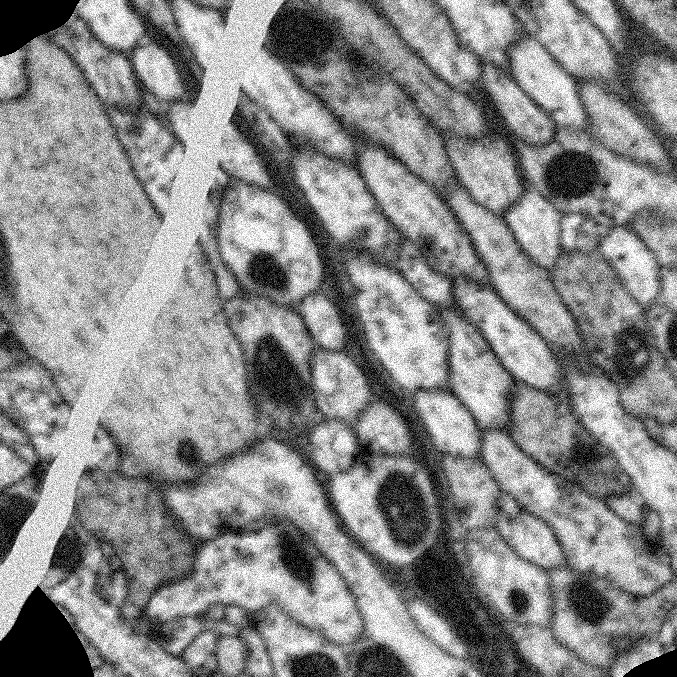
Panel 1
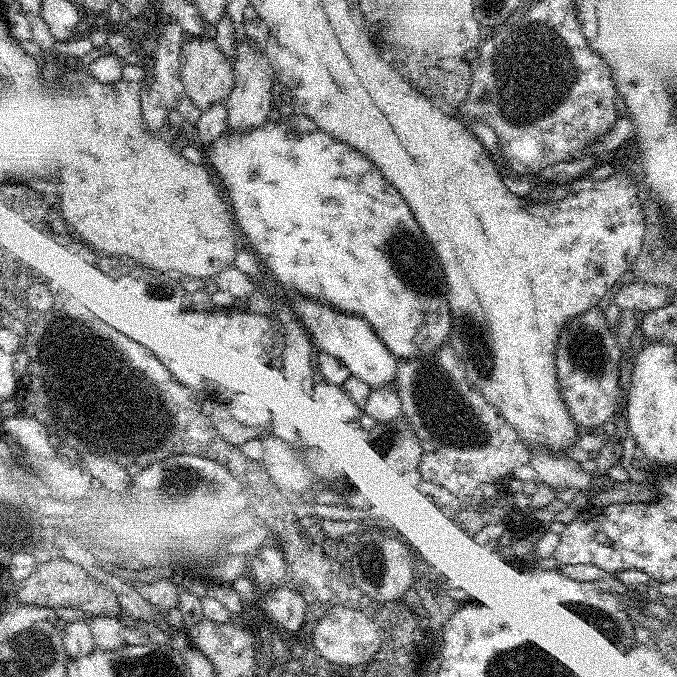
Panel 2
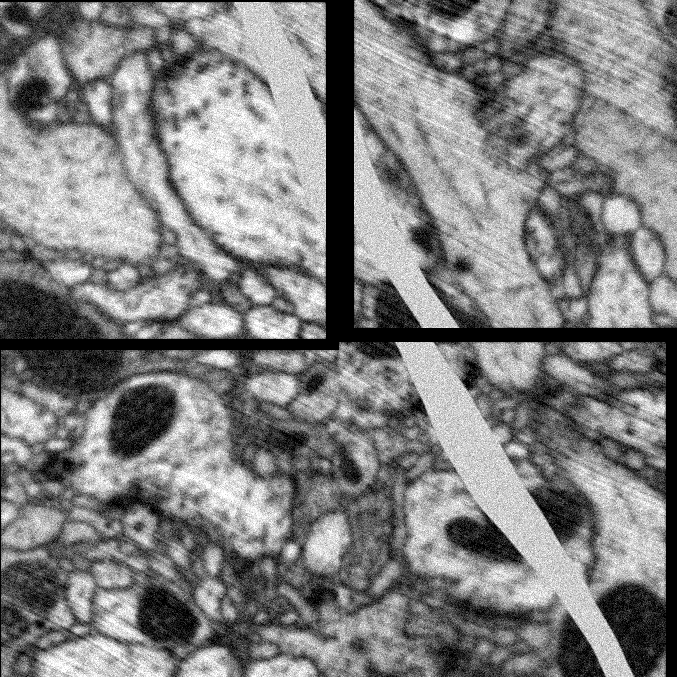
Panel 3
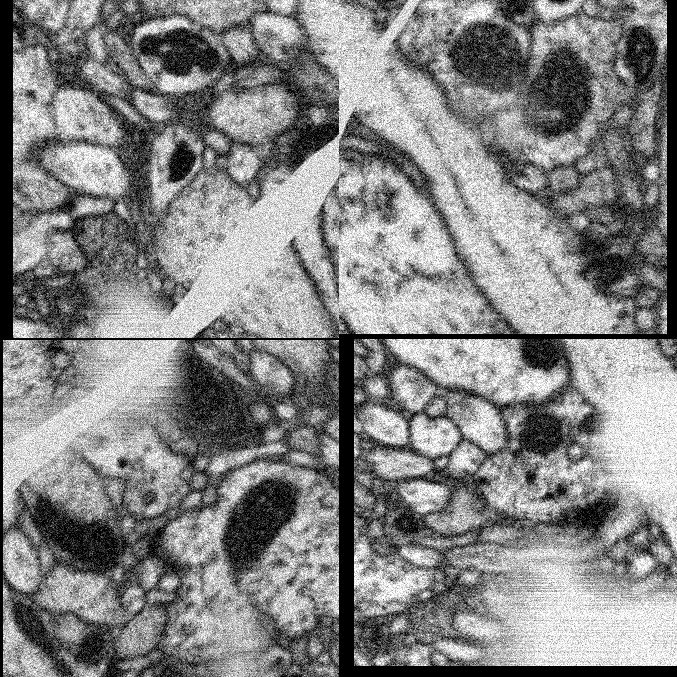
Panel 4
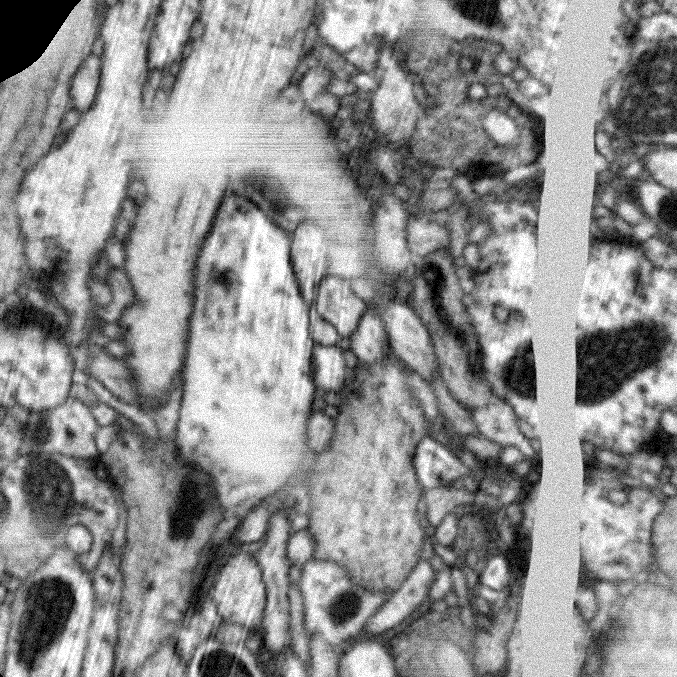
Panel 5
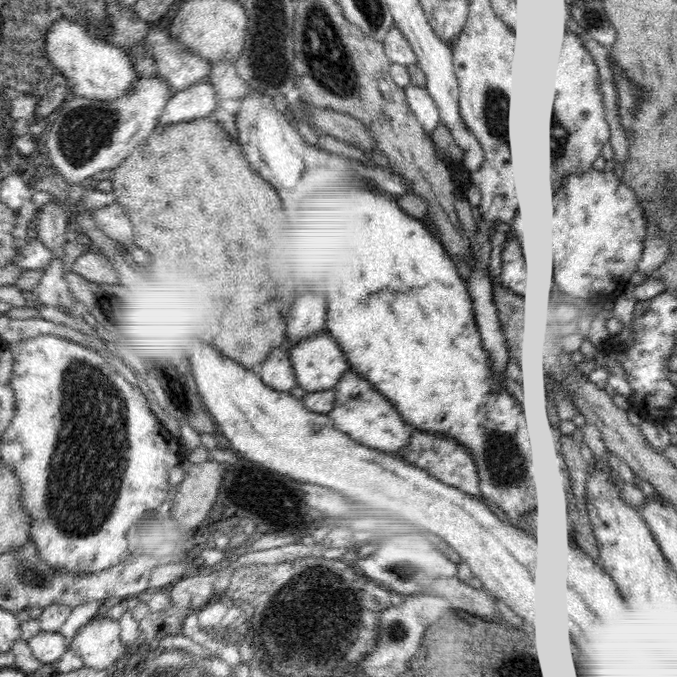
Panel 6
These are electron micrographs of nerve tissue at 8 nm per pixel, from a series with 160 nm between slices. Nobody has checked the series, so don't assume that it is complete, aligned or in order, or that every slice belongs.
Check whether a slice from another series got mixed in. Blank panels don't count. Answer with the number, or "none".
1

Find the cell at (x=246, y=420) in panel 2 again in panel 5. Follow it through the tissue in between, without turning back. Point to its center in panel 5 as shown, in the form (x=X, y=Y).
(x=365, y=343)

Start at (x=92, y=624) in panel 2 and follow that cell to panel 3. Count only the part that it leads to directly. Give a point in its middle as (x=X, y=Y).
(x=108, y=576)

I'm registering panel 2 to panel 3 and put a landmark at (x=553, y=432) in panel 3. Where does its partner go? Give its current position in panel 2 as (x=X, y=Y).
(x=588, y=553)

